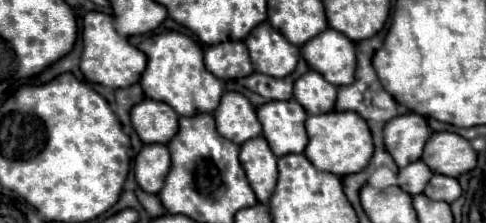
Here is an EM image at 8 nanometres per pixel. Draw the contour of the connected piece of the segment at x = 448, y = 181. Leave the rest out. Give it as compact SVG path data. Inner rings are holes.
M433 174L433 178L429 180L427 188L425 188L425 196L429 196L431 200L443 200L443 202L453 202L461 196L461 186L457 182L457 178L449 178L449 176L441 176L441 174Z

